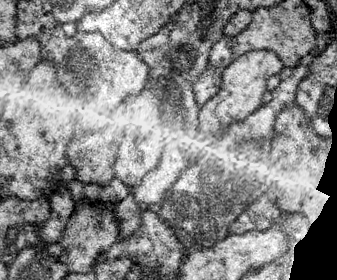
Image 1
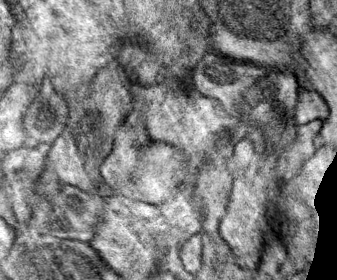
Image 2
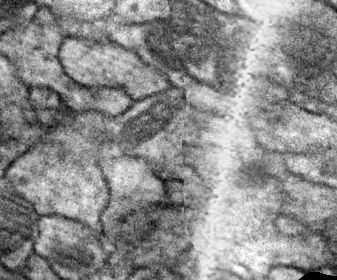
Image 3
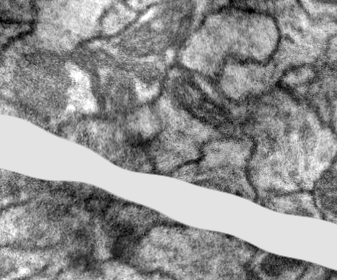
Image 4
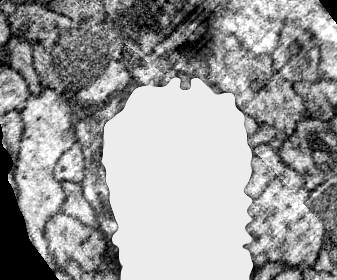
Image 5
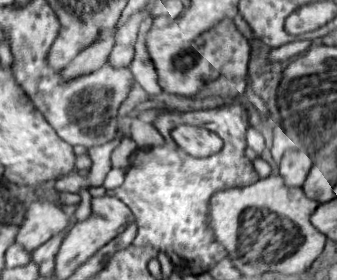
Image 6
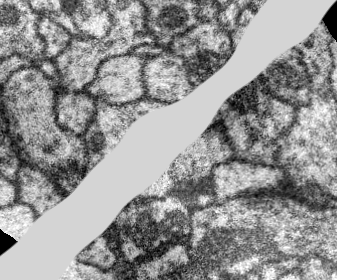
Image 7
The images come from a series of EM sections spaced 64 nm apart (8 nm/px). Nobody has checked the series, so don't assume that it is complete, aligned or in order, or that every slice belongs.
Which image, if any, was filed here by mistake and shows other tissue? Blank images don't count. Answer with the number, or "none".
6

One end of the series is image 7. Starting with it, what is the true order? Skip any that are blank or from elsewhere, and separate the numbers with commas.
7, 2, 5, 4, 3, 1

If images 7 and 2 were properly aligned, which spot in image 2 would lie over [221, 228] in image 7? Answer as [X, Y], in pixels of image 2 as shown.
[180, 37]

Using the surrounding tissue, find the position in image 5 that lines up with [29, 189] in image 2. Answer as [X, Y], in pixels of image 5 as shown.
[332, 127]

